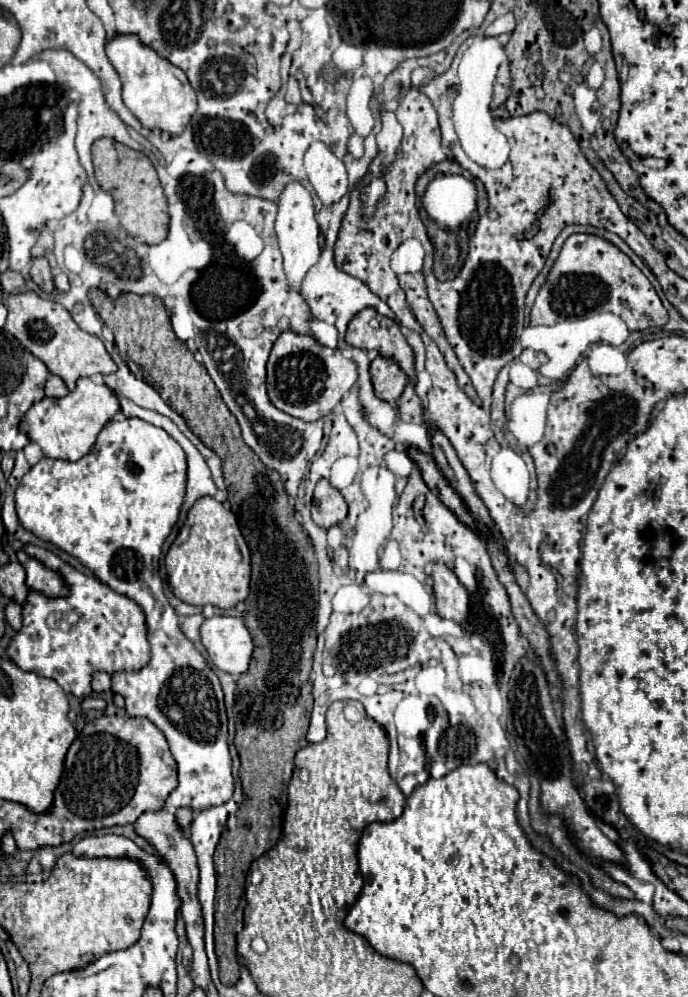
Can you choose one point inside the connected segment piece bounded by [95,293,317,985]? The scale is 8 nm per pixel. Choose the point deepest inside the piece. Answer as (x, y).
(279, 611)

